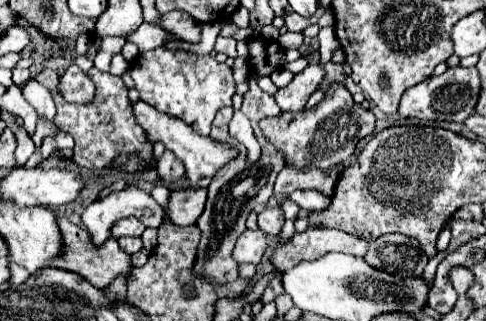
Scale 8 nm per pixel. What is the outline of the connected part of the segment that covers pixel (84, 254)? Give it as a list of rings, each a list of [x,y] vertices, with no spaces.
[[[57,216],[57,224],[59,224],[59,230],[61,230],[61,238],[63,238],[63,252],[61,252],[57,258],[53,258],[53,262],[51,262],[49,266],[75,272],[75,274],[79,274],[81,278],[85,278],[87,282],[91,282],[93,286],[99,286],[99,288],[107,286],[107,284],[109,284],[115,276],[119,276],[119,274],[129,276],[131,260],[129,260],[129,256],[119,248],[119,244],[117,244],[115,238],[109,238],[109,242],[105,242],[105,246],[99,246],[99,248],[97,248],[97,246],[93,246],[93,244],[89,242],[89,234],[87,234],[83,228],[79,228],[79,226],[75,226],[73,222],[69,222],[67,218]]]

